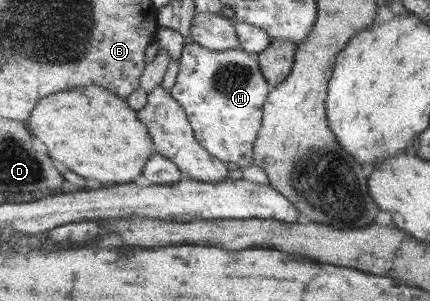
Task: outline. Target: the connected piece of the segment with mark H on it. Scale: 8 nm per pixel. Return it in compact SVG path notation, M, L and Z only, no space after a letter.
M197 42L186 44L180 62L180 71L176 86L171 89L172 95L183 105L194 128L197 140L219 160L235 163L240 168L253 166L254 149L260 130L264 126L264 106L268 94L275 89L265 78L260 69L260 61L255 60L245 49L224 50L217 52L209 50Z

